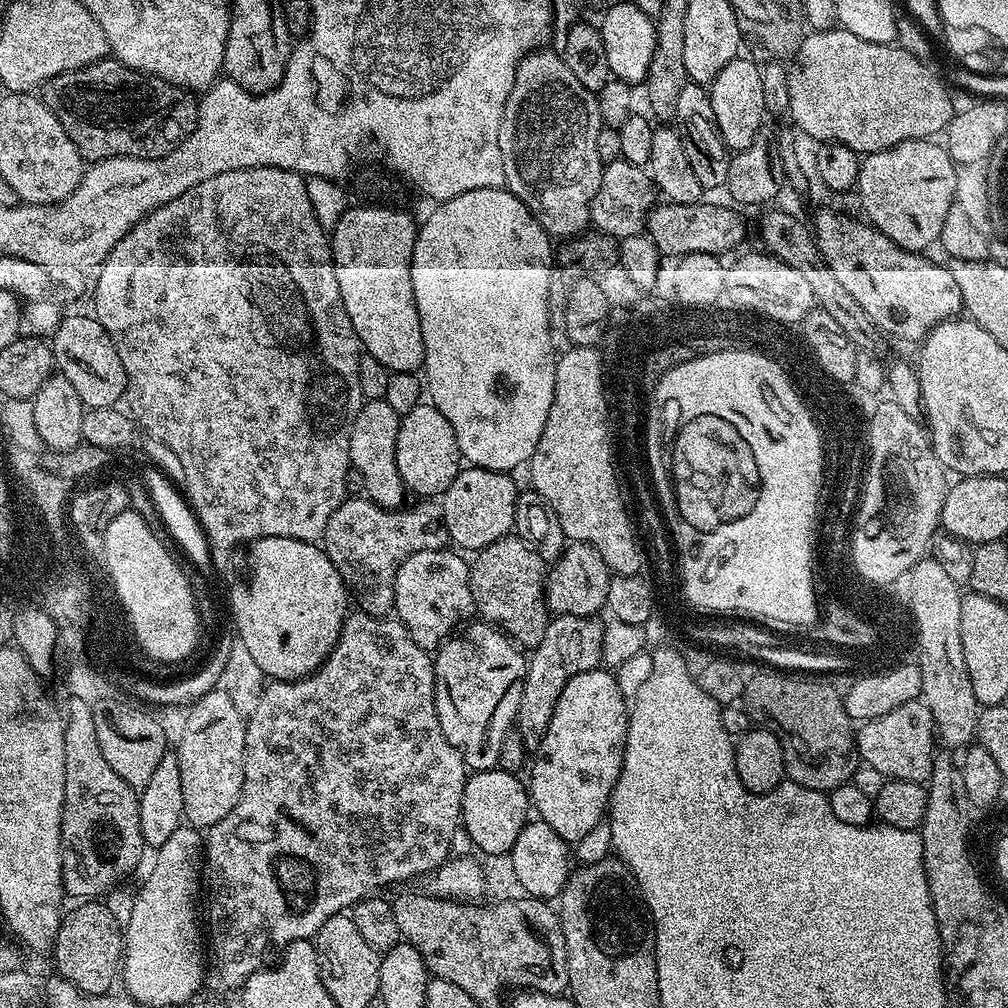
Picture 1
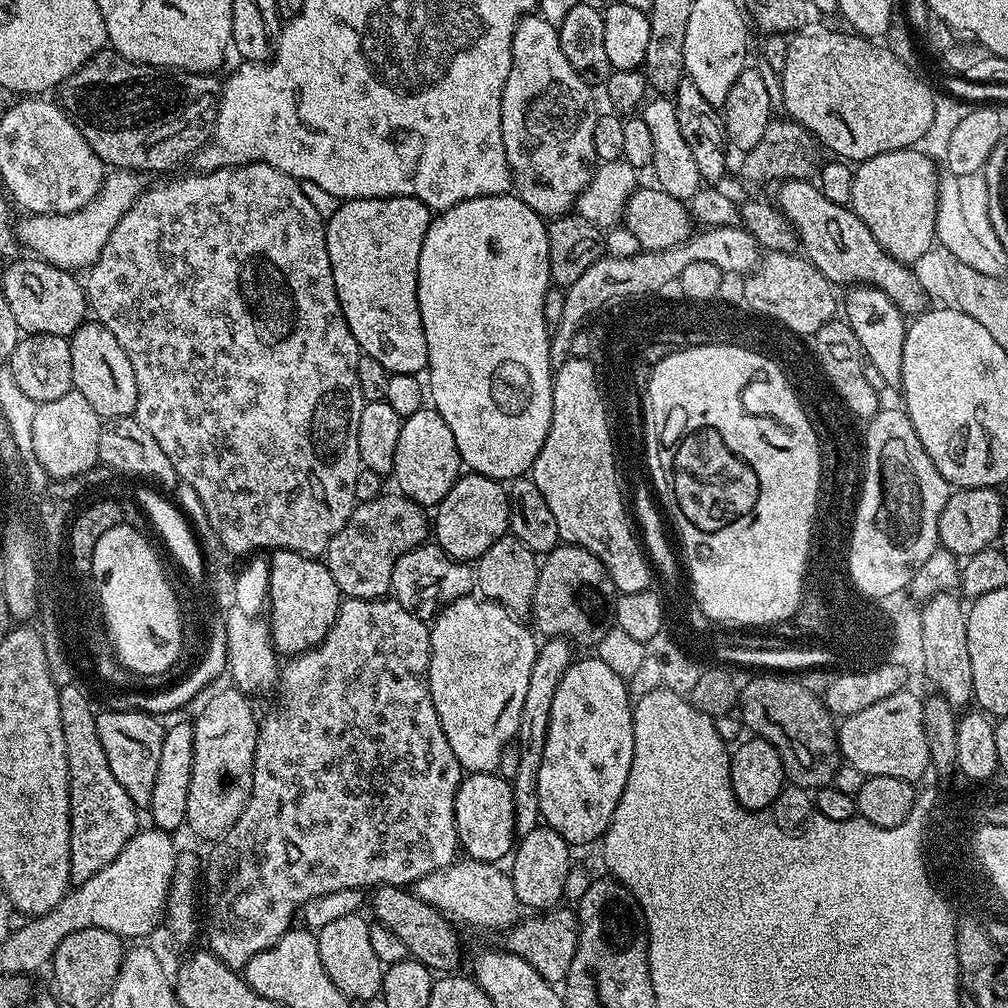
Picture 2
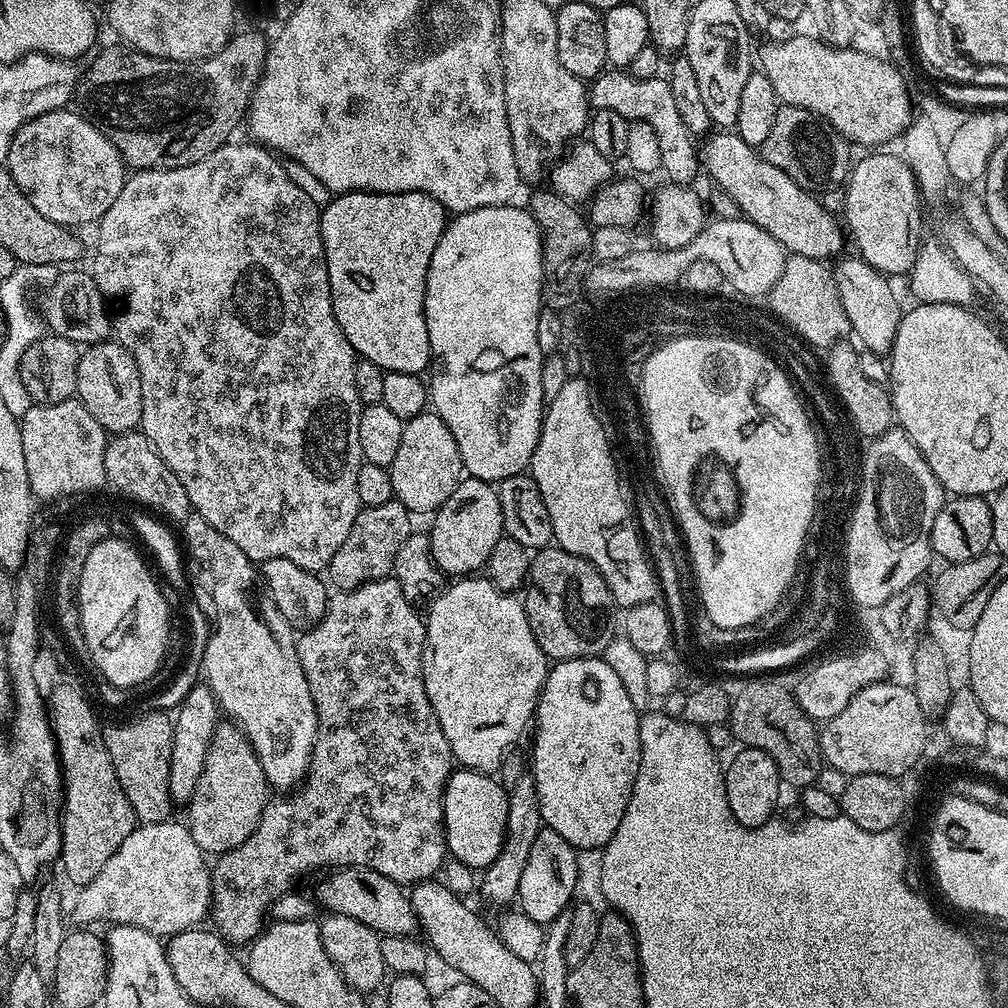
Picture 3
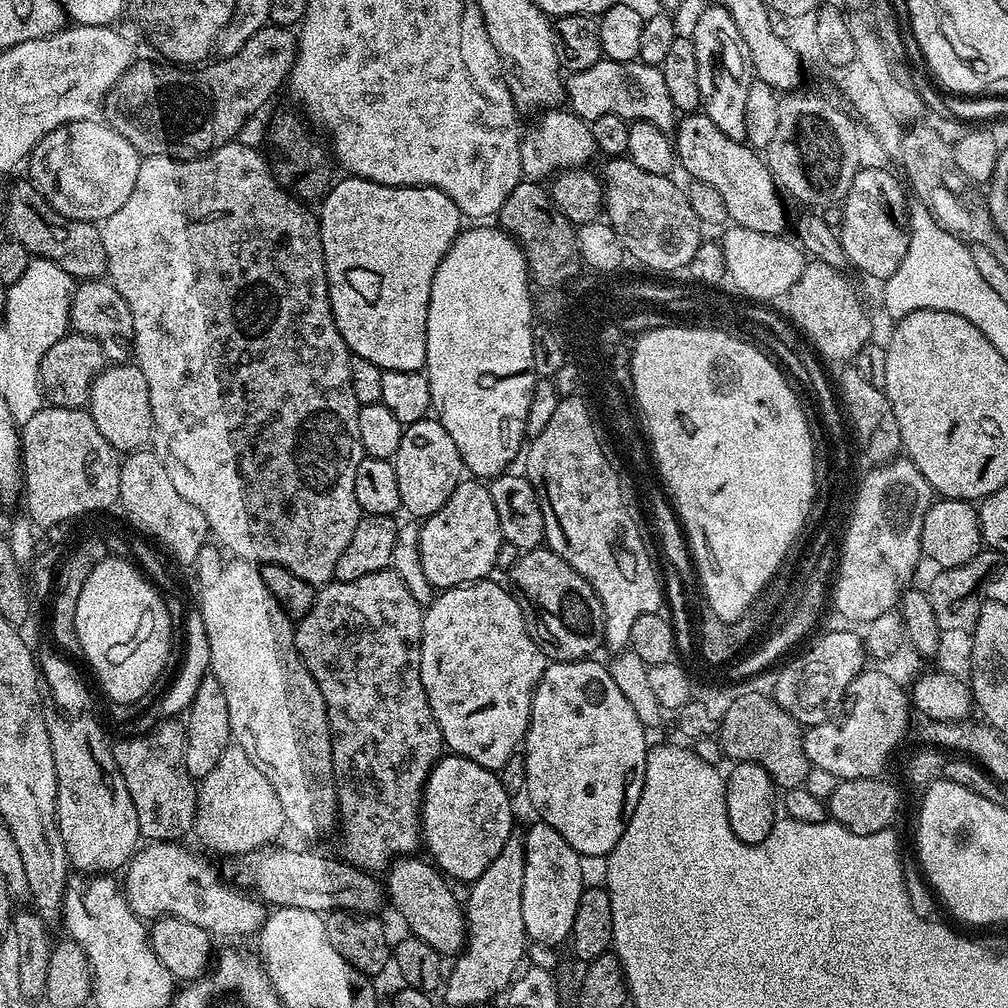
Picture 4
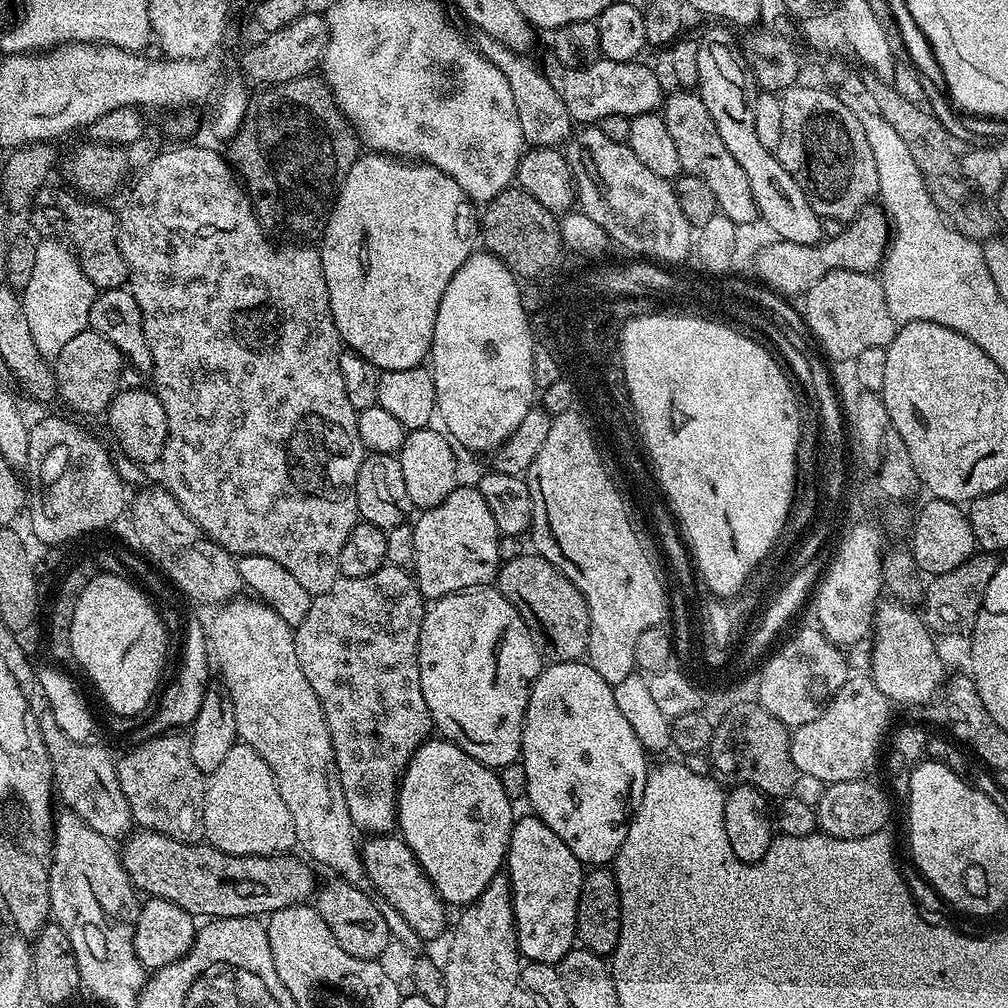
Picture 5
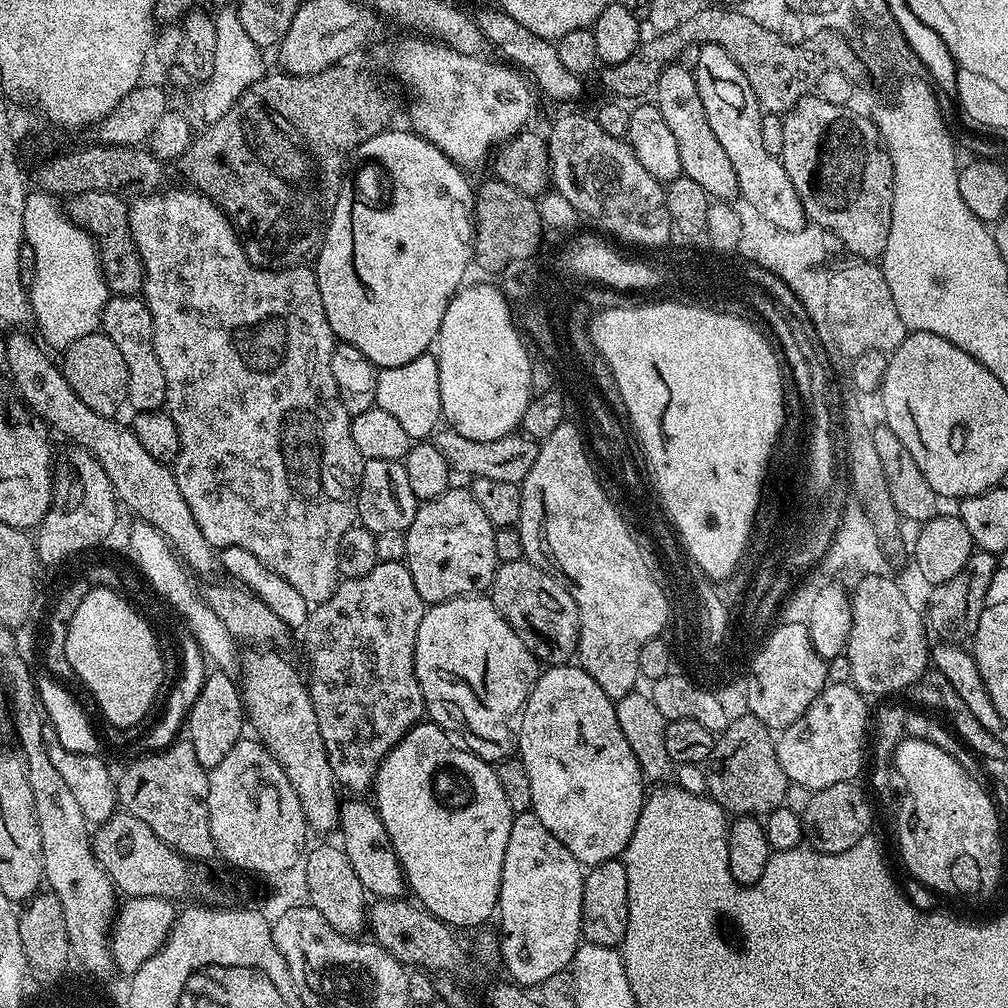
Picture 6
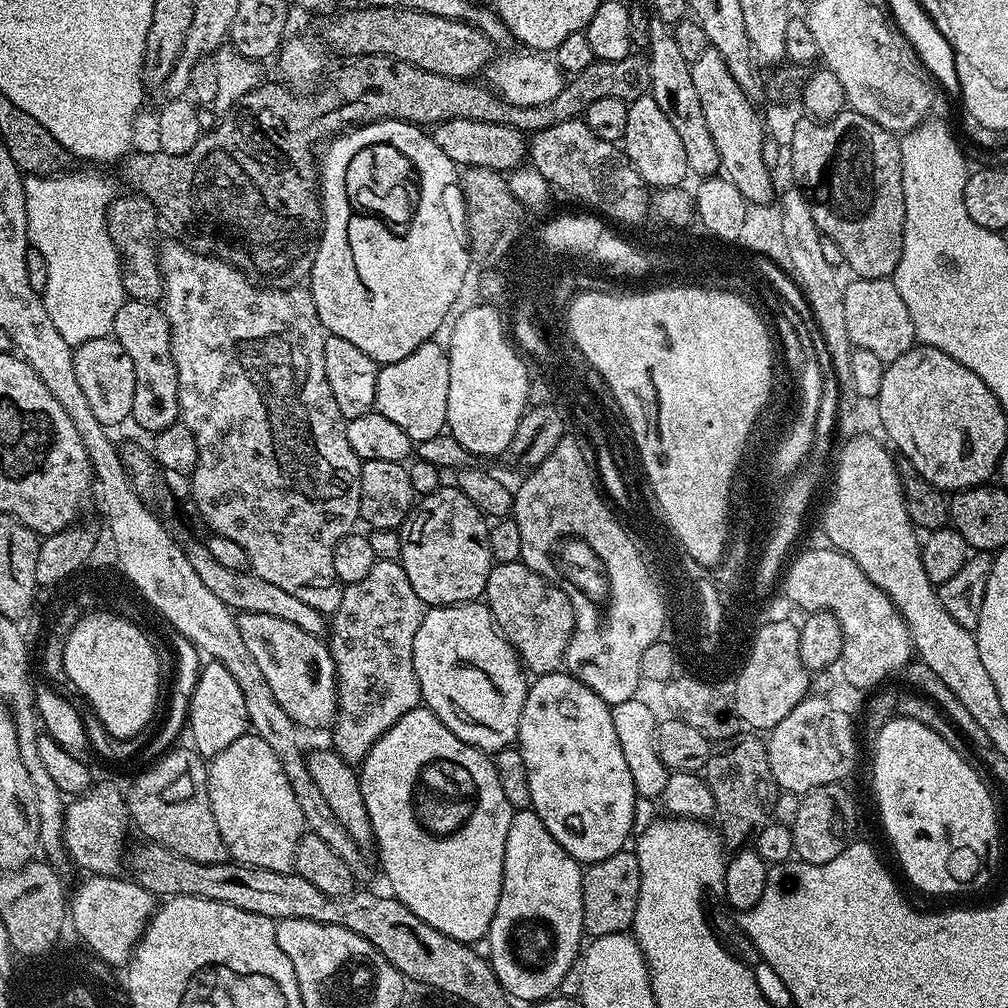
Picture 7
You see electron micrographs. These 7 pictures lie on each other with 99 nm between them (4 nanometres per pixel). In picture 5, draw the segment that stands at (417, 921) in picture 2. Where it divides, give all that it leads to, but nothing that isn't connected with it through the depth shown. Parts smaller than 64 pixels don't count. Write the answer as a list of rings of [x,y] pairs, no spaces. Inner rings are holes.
[[[147,830],[133,831],[123,844],[119,849],[120,860],[137,893],[174,902],[193,918],[260,918],[286,906],[305,903],[318,884],[296,854],[235,856],[207,842],[187,844]]]

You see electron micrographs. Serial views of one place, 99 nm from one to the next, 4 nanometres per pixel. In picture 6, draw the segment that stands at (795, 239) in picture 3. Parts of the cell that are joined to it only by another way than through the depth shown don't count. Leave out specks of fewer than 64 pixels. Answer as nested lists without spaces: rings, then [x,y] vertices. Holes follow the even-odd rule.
[[[679,62],[666,65],[656,82],[654,95],[657,110],[674,134],[678,145],[678,159],[686,170],[686,176],[698,182],[713,201],[735,201],[740,190],[738,178],[734,174],[734,166],[730,166],[730,158],[726,158],[726,150],[722,150],[714,130],[710,130],[710,122],[706,122],[702,98],[698,98],[698,86],[693,69],[685,68]]]

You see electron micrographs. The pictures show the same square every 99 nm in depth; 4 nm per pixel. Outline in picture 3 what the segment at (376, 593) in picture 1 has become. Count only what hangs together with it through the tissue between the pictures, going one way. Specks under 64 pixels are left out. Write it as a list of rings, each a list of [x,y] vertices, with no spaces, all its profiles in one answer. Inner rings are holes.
[[[395,498],[384,505],[361,507],[358,518],[354,518],[354,526],[350,526],[350,534],[346,534],[346,542],[338,549],[338,554],[330,558],[326,569],[327,579],[332,579],[331,587],[341,592],[354,590],[360,584],[371,580],[383,580],[393,575],[398,550],[402,550],[402,542],[414,531],[413,513],[402,506]]]

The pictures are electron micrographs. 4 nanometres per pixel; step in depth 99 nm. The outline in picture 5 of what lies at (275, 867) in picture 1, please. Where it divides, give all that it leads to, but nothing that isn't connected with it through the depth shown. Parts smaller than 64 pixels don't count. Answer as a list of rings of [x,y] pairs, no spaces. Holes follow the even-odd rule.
[[[385,566],[366,578],[346,578],[341,576],[320,596],[313,596],[312,605],[306,618],[294,628],[294,650],[298,654],[298,666],[302,666],[302,674],[306,674],[306,682],[318,694],[318,702],[326,714],[330,714],[332,730],[332,745],[336,755],[338,778],[342,782],[342,794],[346,794],[346,806],[350,810],[350,818],[357,829],[364,834],[388,834],[397,827],[396,823],[396,793],[400,790],[400,778],[404,775],[406,766],[412,755],[424,745],[433,735],[434,725],[432,715],[426,706],[426,698],[422,698],[422,682],[418,666],[418,646],[420,645],[420,623],[424,621],[426,601],[416,585],[413,573],[395,566]]]

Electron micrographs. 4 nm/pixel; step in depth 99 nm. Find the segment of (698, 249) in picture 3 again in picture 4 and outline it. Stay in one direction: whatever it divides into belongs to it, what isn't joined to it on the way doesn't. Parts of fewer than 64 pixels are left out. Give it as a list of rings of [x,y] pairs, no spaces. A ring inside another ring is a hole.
[[[735,226],[725,227],[722,233],[724,233],[722,247],[724,250],[724,261],[726,262],[726,276],[729,281],[732,279],[732,284],[741,292],[741,294],[739,293],[741,297],[746,296],[744,298],[752,302],[762,302],[758,300],[776,300],[779,296],[781,299],[787,297],[788,291],[794,286],[794,282],[798,282],[798,278],[802,278],[806,256],[800,250],[792,252],[794,244],[791,239],[784,236],[758,234],[758,230],[746,230],[745,228],[737,228]]]

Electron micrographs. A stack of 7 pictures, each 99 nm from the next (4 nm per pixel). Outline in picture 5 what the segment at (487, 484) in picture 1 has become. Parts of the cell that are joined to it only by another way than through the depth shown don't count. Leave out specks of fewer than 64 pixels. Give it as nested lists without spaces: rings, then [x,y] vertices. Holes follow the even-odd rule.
[[[458,486],[448,495],[446,502],[425,508],[417,516],[420,517],[412,524],[414,558],[411,567],[425,601],[441,600],[468,588],[483,588],[497,579],[502,563],[498,554],[501,534],[479,487]]]

